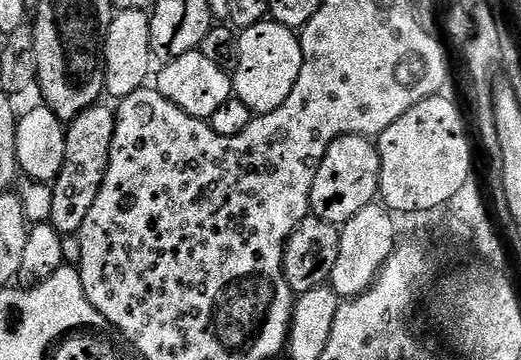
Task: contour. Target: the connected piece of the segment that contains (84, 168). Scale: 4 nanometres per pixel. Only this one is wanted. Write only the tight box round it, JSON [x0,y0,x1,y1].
[48,103,116,235]

